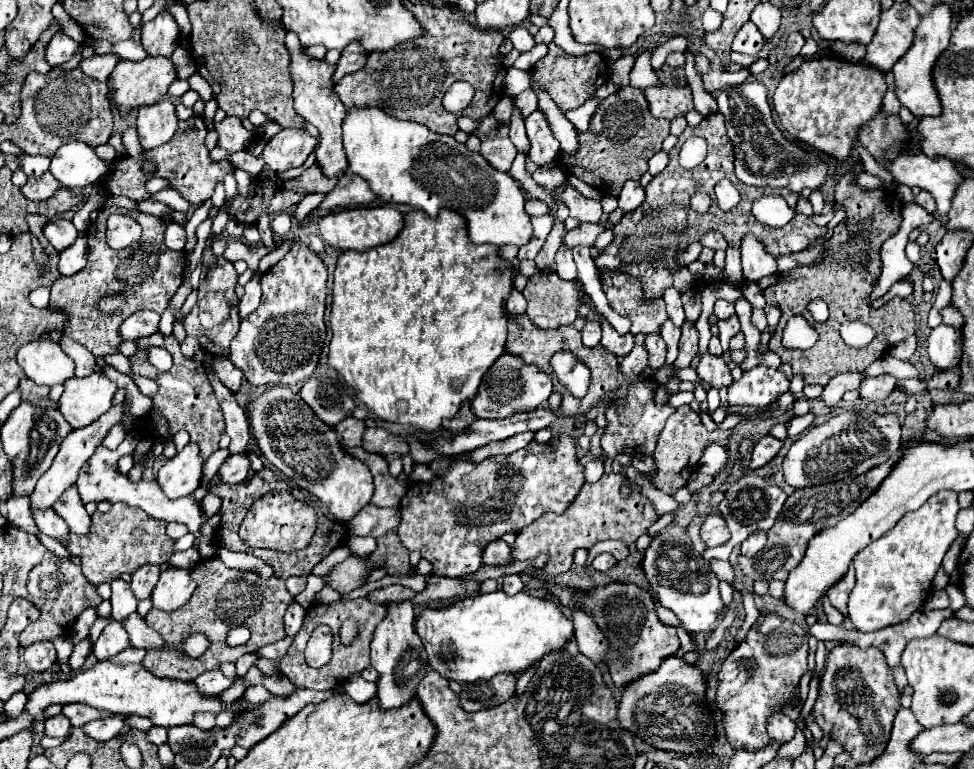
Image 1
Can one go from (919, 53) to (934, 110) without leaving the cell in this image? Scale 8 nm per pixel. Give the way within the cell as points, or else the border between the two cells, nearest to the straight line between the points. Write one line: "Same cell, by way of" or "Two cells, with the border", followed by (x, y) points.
Same cell, by way of (921, 82)

